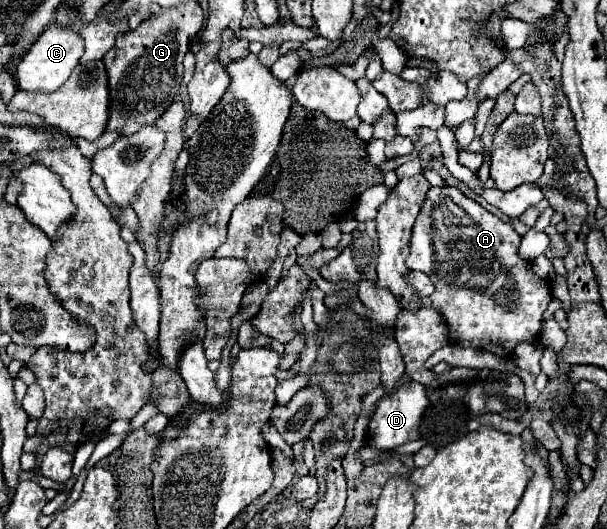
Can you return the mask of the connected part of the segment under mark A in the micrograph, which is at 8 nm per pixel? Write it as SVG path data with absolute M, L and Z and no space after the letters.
M443 186L443 188L431 188L427 192L427 198L423 202L423 208L417 216L417 222L415 222L415 228L413 228L413 236L411 236L411 254L407 256L405 264L407 268L413 268L413 270L421 270L429 276L429 280L433 282L435 286L435 292L429 296L431 298L431 308L435 308L445 324L447 324L447 330L449 330L449 340L459 346L459 348L507 348L507 354L517 348L517 344L521 342L529 342L529 344L535 344L539 340L539 332L541 332L541 326L543 326L543 312L547 310L549 302L553 300L551 296L551 288L549 288L549 282L539 278L533 270L531 270L531 262L523 260L517 250L519 250L519 242L521 242L521 236L515 232L515 228L503 220L499 220L495 214L487 212L483 206L479 206L475 200L467 198L459 188L451 188L451 186Z

